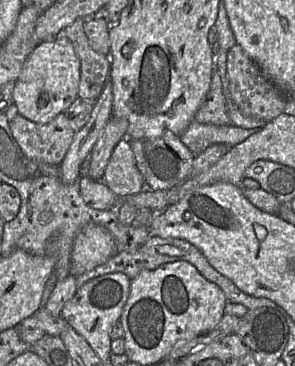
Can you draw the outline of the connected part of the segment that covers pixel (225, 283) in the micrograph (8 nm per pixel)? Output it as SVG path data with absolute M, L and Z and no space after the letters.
M152 237L136 251L123 251L117 253L107 262L98 265L92 270L78 276L76 286L77 289L79 289L85 283L96 277L118 272L125 274L132 280L143 270L154 270L165 263L175 261L187 261L192 264L203 275L203 277L216 284L224 292L227 301L230 303L242 304L246 306L249 311L259 308L277 306L273 301L267 298L254 297L241 291L229 278L219 273L195 246L183 239L177 238Z

